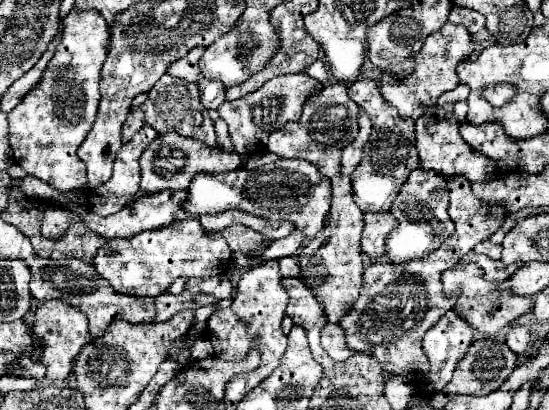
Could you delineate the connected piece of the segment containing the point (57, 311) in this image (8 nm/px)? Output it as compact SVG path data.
M46 301L34 311L34 333L44 341L44 353L40 355L40 363L46 365L46 377L48 379L66 379L72 373L76 355L88 343L88 319L84 313L78 313L78 309L72 309L72 305L64 301Z

